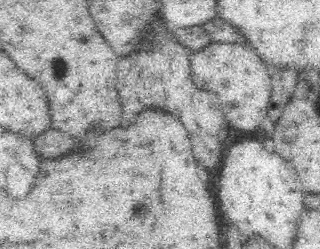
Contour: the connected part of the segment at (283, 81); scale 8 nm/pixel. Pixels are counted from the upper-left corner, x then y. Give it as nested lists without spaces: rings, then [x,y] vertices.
[[[275,67],[269,68],[269,72],[272,78],[272,93],[267,113],[275,124],[284,111],[285,103],[289,101],[295,91],[299,73],[294,69],[275,69]]]

